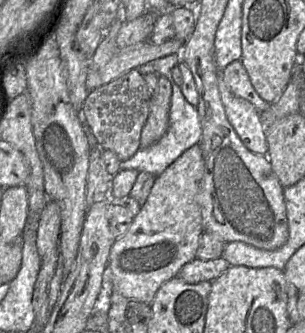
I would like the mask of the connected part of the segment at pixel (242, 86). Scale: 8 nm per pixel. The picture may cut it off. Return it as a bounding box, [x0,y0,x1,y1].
[222,60,270,112]

